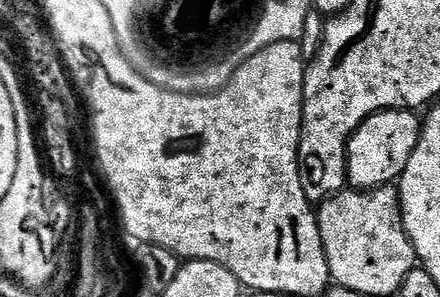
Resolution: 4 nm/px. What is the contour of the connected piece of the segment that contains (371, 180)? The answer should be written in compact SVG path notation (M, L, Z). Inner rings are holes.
M410 109L377 111L354 130L354 136L346 144L346 178L351 188L372 191L401 179L418 140L420 119L414 115L417 114Z

